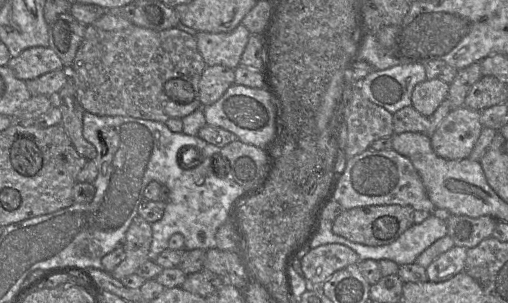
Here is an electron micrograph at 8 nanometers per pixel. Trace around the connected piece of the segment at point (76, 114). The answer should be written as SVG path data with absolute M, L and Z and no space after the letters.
M71 80L64 85L56 97L53 106L58 107L62 114L61 125L70 138L79 155L87 160L95 159L96 148L83 136L84 108L77 99L75 85Z

